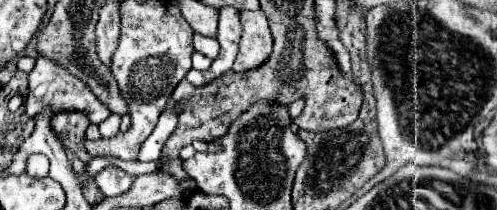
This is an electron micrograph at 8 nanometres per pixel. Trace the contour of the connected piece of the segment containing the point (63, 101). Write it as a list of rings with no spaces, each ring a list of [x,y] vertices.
[[[37,59],[35,69],[29,73],[29,93],[25,97],[25,115],[29,119],[35,119],[43,109],[51,109],[53,115],[59,111],[79,111],[79,113],[85,113],[89,123],[95,123],[95,125],[99,125],[109,117],[107,107],[103,107],[103,103],[95,99],[95,95],[85,83],[67,75],[63,67],[55,67],[55,63],[47,63],[47,59]]]

